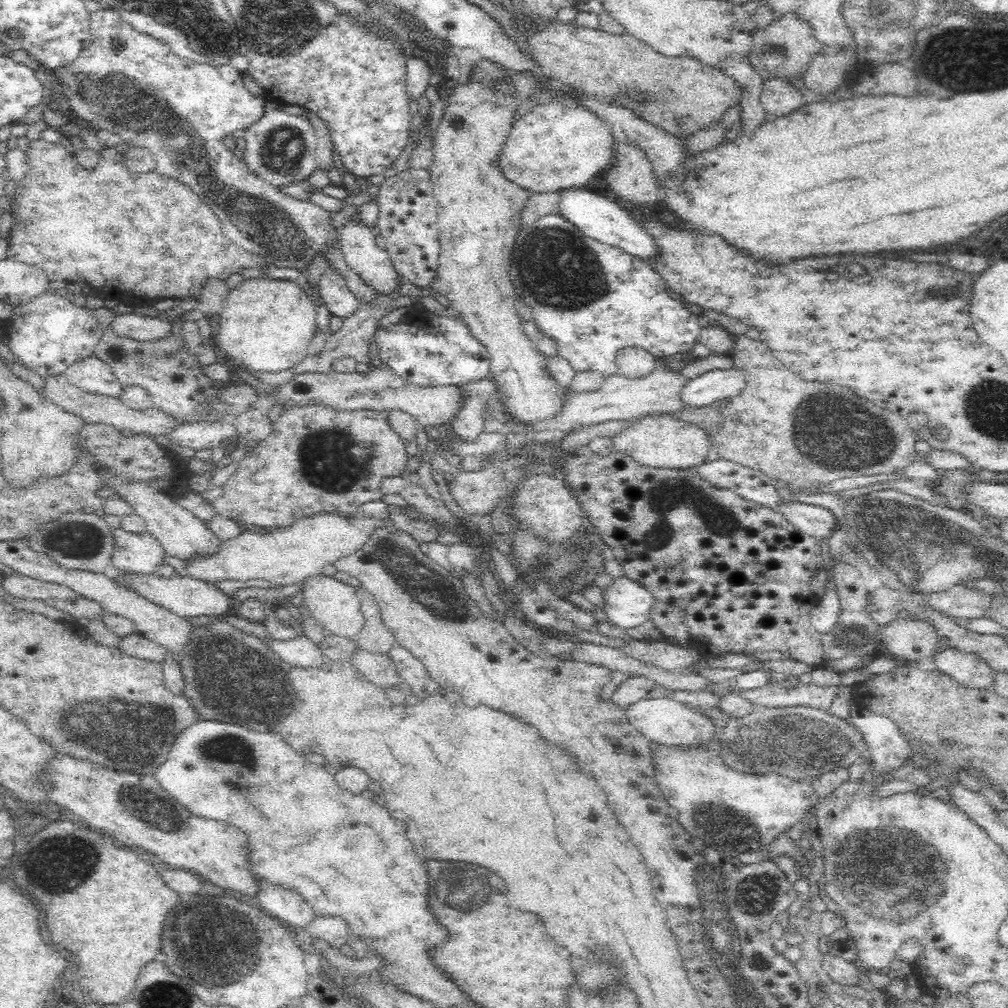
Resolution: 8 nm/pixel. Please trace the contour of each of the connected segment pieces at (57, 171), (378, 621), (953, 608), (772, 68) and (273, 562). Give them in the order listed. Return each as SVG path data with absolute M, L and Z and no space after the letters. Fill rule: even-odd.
M41 137L38 140L30 141L30 146L27 149L28 158L28 174L24 176L21 182L11 186L10 195L13 201L14 212L11 212L13 217L12 230L8 236L8 251L10 251L10 258L24 262L24 264L32 264L42 268L49 282L56 282L56 280L66 280L72 282L84 282L84 285L89 286L96 291L100 297L107 299L114 299L124 307L130 309L134 306L142 306L144 304L152 305L155 302L161 302L167 305L169 300L184 300L186 298L199 298L199 291L202 286L210 278L230 278L232 274L240 272L240 270L248 270L248 268L270 268L270 263L266 261L266 257L261 254L254 254L248 251L240 250L225 237L222 229L222 224L216 214L196 195L188 186L179 182L176 178L163 178L153 170L149 173L134 174L130 172L125 165L124 154L131 146L128 141L120 140L116 148L102 148L98 151L100 161L94 170L85 170L77 162L77 158L66 153L66 150L60 143L46 142ZM82 182L114 182L114 184L82 184Z
M356 587L355 593L361 602L364 626L354 640L363 650L387 655L397 645L394 635L383 625L380 609L372 596L363 587Z
M954 585L948 590L930 593L928 604L940 614L954 618L982 618L991 601L985 591L970 590L966 586Z
M796 11L784 13L781 18L764 28L758 28L753 36L754 46L748 54L748 60L763 79L772 77L798 77L805 69L810 57L816 51L824 50L824 45L816 39L812 25Z
M318 513L302 518L290 527L278 527L270 534L241 530L232 538L219 538L217 547L211 553L184 559L184 572L190 578L206 582L264 579L278 586L293 585L303 578L321 574L333 560L352 554L363 545L377 525L391 523L392 519L376 521L362 517L361 514L346 520L337 513Z

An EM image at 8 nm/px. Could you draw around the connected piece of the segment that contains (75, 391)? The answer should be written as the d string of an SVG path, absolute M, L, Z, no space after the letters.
M64 374L44 377L44 386L37 391L40 393L40 396L49 398L60 410L82 418L85 424L104 424L112 426L119 431L130 430L137 435L148 434L154 436L154 438L156 438L156 435L165 434L172 427L181 424L181 422L172 420L167 414L160 412L153 406L142 411L132 410L119 397L107 397L88 393L70 384Z

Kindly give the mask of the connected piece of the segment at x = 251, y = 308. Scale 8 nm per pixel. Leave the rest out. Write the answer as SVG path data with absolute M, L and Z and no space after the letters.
M250 278L244 279L240 286L230 290L228 299L223 303L223 310L221 312L219 326L212 335L212 342L221 355L228 356L236 361L242 362L245 366L250 368L252 372L270 372L270 374L276 374L276 372L282 372L282 370L288 370L294 368L297 364L300 364L304 358L308 357L308 342L314 338L317 331L316 326L316 306L310 298L308 292L302 287L289 279L268 279L266 278Z

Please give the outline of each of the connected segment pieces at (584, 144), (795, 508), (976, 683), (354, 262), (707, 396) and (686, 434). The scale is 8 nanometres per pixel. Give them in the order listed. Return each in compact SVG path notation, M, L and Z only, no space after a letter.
M552 100L532 107L524 116L516 117L512 123L512 130L499 152L502 176L523 190L532 190L536 194L582 189L603 171L615 156L616 147L612 145L614 138L608 123L596 116L598 115L584 106Z
M797 501L784 502L777 510L786 517L786 520L804 533L810 534L818 542L826 540L837 522L830 509L814 504L804 504Z
M943 647L932 656L934 669L967 688L990 689L993 674L988 664L975 653Z
M350 218L350 222L346 222L337 232L338 250L343 254L349 268L366 284L374 287L376 292L396 293L401 284L401 277L398 276L386 251L376 246L376 236L365 225L362 225L361 222L356 222L353 218Z
M714 369L690 379L682 390L682 399L692 407L714 406L716 400L740 395L745 386L745 376L740 369Z
M651 415L627 424L625 430L621 430L616 436L613 436L613 446L617 452L630 455L636 462L652 468L683 469L688 467L698 467L705 463L705 458L710 452L709 436L696 424L684 422L676 416L670 415Z

